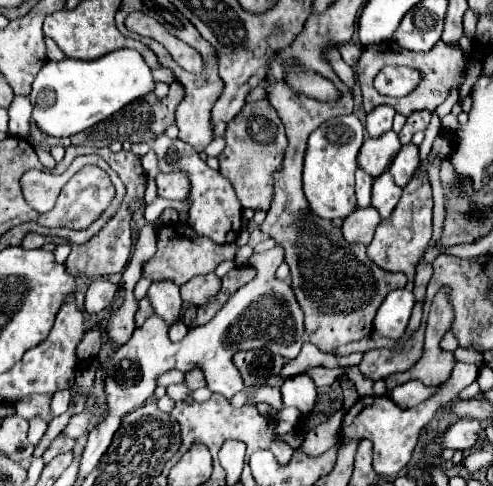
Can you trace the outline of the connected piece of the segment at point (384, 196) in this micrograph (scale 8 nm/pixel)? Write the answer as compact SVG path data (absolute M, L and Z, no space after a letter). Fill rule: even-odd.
M389 172L381 174L373 182L373 194L371 194L371 206L379 210L381 218L391 216L395 204L401 198L401 188L393 182L393 176Z

